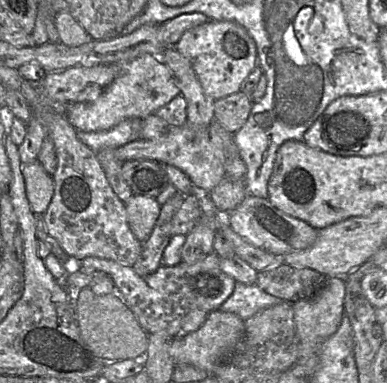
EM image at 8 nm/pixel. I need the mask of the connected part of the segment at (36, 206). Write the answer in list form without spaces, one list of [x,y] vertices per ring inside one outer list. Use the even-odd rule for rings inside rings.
[[[39,160],[22,164],[26,196],[32,211],[41,216],[48,208],[54,194],[55,183]]]

